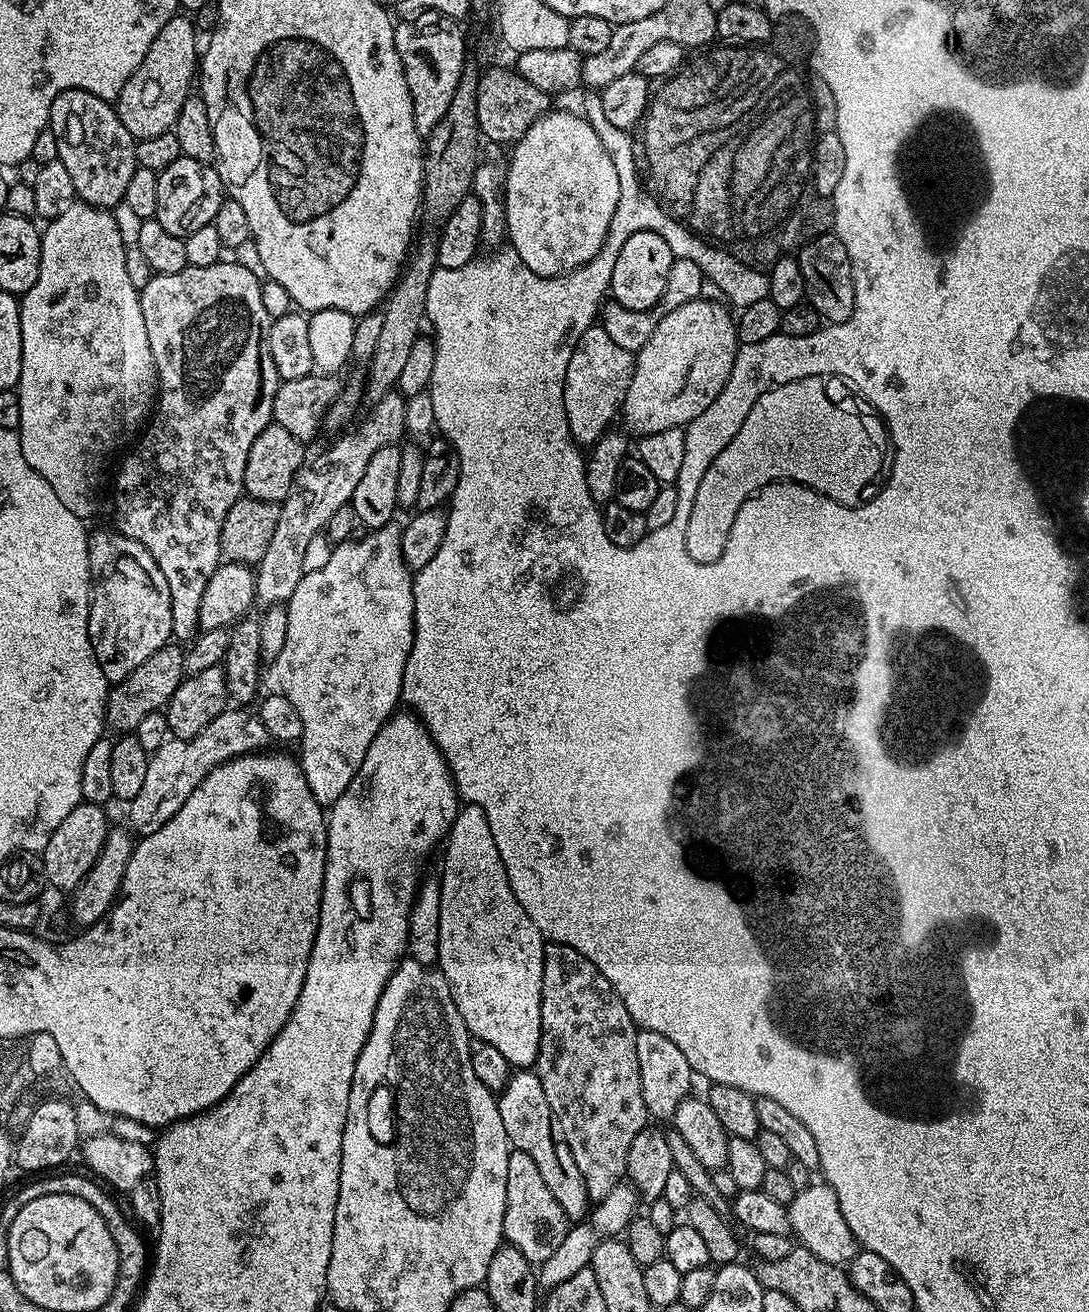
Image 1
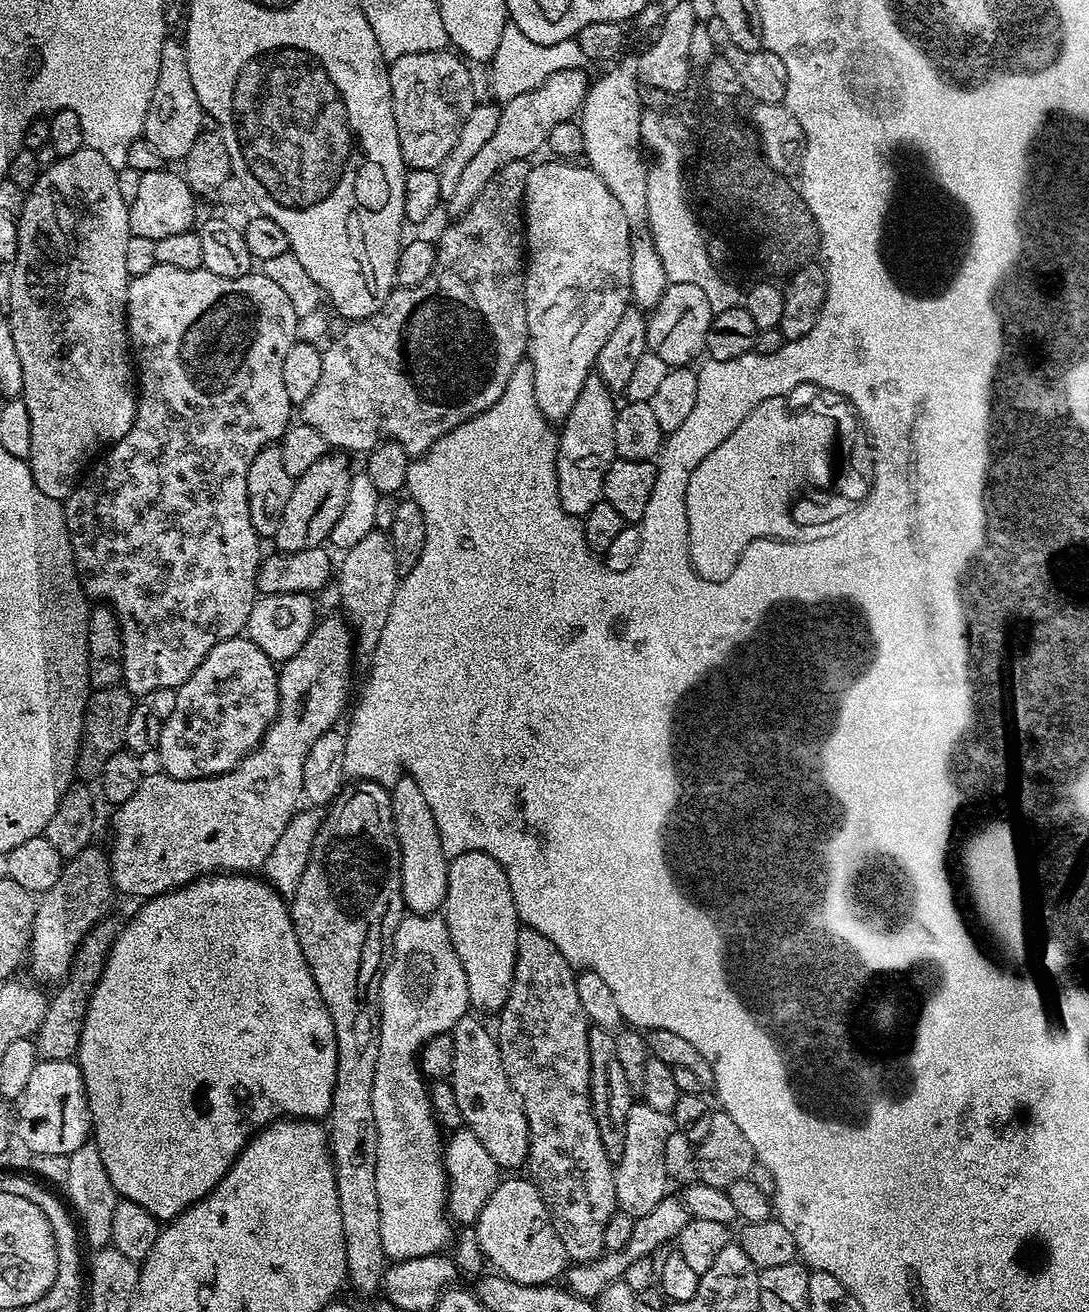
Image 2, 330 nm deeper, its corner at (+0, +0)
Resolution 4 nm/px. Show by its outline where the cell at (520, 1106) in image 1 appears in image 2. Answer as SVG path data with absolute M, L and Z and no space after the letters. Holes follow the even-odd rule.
M469 1014L462 1017L450 1033L454 1042L454 1066L450 1077L452 1096L456 1099L456 1108L460 1111L461 1118L464 1119L463 1123L478 1138L478 1142L486 1146L490 1158L494 1158L497 1166L502 1170L523 1169L528 1159L528 1147L530 1146L530 1130L526 1122L524 1107L520 1101L520 1095L514 1090L514 1086L510 1086L510 1078L504 1069L497 1037L493 1033L491 1036L487 1026L479 1020L481 1017L475 1015Z

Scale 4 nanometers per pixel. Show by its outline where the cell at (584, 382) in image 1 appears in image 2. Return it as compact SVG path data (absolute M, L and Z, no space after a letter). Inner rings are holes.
M589 374L570 414L558 432L556 473L562 510L568 516L583 518L591 508L604 499L606 470L618 458L615 448L617 397L598 374ZM564 428L564 429L563 429Z

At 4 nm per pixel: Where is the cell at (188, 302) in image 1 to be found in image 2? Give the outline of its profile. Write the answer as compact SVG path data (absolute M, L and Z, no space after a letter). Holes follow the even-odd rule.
M156 263L154 270L133 276L128 281L128 339L134 368L138 373L136 421L117 444L111 445L109 452L112 453L104 461L101 459L87 469L76 489L63 501L63 506L72 559L76 561L76 570L80 575L80 587L85 596L110 606L120 622L124 642L122 684L133 697L148 698L151 692L160 692L163 688L179 688L186 678L190 678L190 674L194 674L194 670L198 670L202 658L206 658L206 654L210 654L218 642L226 642L247 629L250 610L258 599L256 576L260 572L262 540L250 522L246 474L250 470L250 462L254 462L254 458L269 444L277 443L294 420L294 405L282 382L282 358L286 358L290 346L297 343L297 319L295 308L284 289L260 270L247 272L238 278L222 278L218 274L210 274L204 267L198 270L174 270L174 266Z

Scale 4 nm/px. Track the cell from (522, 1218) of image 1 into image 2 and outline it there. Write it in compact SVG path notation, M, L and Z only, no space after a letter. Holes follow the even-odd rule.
M501 1179L500 1183L496 1185L494 1194L490 1194L486 1206L482 1206L474 1225L474 1231L485 1261L489 1265L493 1264L496 1267L493 1269L499 1275L519 1284L550 1284L557 1279L556 1275L560 1276L569 1267L570 1261L558 1234L554 1230L552 1217L548 1215L548 1205L545 1204L542 1194L531 1179L523 1179Z

